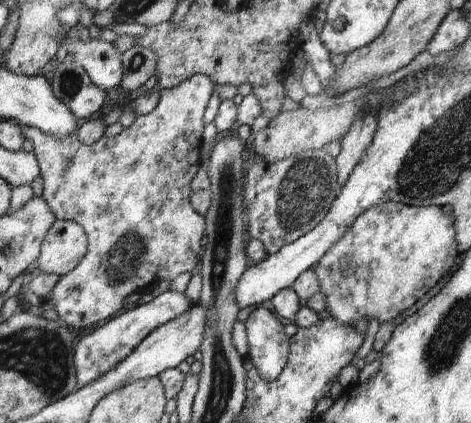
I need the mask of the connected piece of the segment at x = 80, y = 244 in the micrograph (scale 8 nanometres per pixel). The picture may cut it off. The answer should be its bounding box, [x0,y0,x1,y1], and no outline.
[38,219,88,277]

